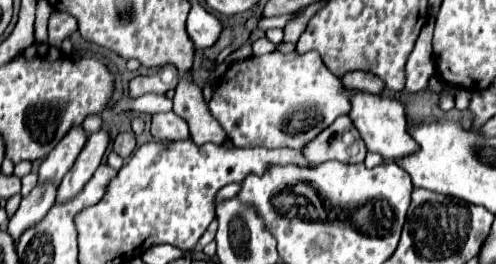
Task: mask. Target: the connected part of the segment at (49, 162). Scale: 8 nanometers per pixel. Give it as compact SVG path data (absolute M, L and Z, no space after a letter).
M72 127L66 133L66 137L42 161L38 179L40 181L52 181L54 185L60 185L62 177L68 173L70 165L76 161L78 153L82 151L84 143L86 143L84 129L82 127Z

